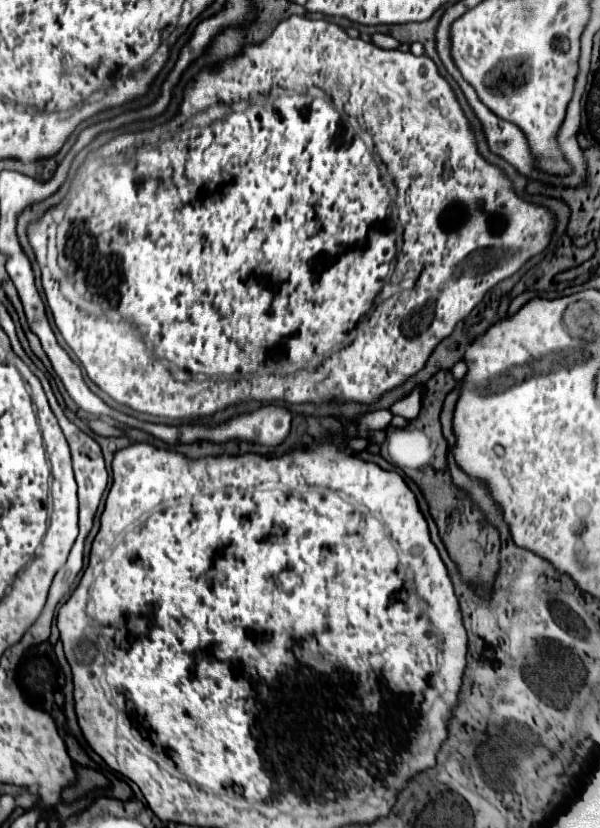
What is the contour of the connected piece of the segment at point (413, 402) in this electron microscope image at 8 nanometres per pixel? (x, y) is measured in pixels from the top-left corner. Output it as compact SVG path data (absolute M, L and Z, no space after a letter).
M418 384L413 391L401 399L400 402L396 402L391 407L391 412L394 415L399 415L407 420L415 419L421 409L421 384Z

